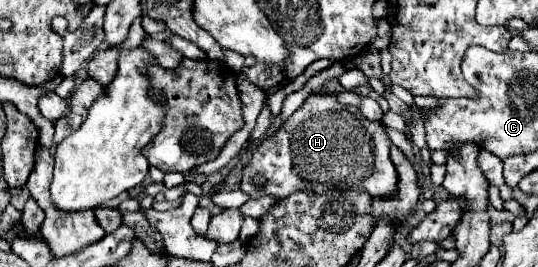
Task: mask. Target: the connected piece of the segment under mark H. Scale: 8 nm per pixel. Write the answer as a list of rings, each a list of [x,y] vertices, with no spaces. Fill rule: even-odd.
[[[310,94],[306,102],[268,138],[264,138],[258,148],[254,150],[250,162],[242,170],[240,188],[250,198],[272,196],[272,198],[286,198],[296,190],[310,190],[310,192],[326,192],[330,188],[338,190],[366,190],[370,196],[390,196],[396,190],[398,174],[394,164],[390,162],[390,138],[386,136],[386,128],[380,122],[366,120],[358,108],[346,108],[338,104],[336,94]],[[262,174],[266,178],[264,188],[256,188],[252,184],[252,176]]]

